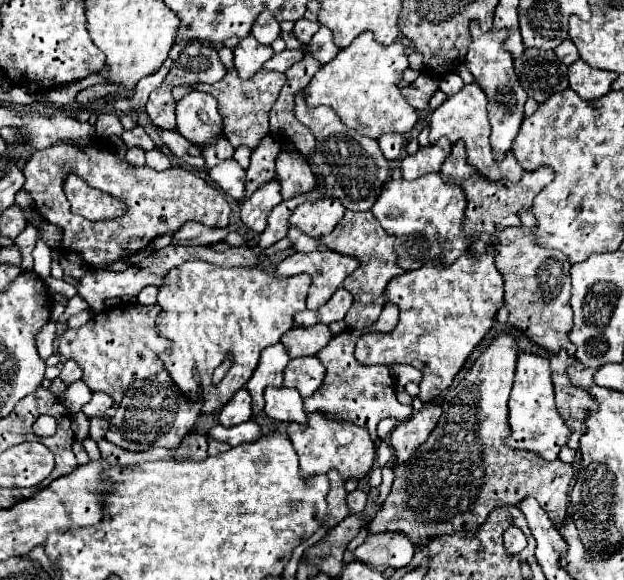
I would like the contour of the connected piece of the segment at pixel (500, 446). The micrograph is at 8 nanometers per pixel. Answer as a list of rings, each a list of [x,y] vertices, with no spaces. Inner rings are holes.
[[[506,334],[506,336],[498,336],[484,352],[482,356],[476,360],[476,364],[468,370],[466,378],[460,380],[458,384],[454,384],[450,390],[446,390],[444,394],[444,400],[442,400],[442,418],[438,422],[438,426],[432,430],[430,438],[426,440],[426,444],[422,444],[422,448],[416,452],[414,458],[410,458],[406,464],[402,466],[394,466],[394,484],[392,484],[392,490],[382,506],[382,510],[372,518],[370,522],[370,532],[378,534],[378,532],[400,532],[400,534],[406,534],[410,538],[410,542],[414,546],[426,546],[432,538],[436,536],[442,536],[442,534],[456,534],[456,532],[468,532],[468,534],[474,534],[482,524],[484,520],[488,518],[488,514],[494,510],[494,508],[500,508],[500,506],[518,506],[526,496],[534,496],[538,500],[538,504],[548,512],[550,520],[554,526],[562,524],[562,520],[566,518],[566,510],[568,510],[568,488],[570,488],[570,482],[572,482],[572,466],[570,464],[564,464],[562,460],[554,460],[554,462],[546,462],[546,460],[540,460],[540,456],[534,456],[532,452],[518,452],[514,448],[510,448],[506,444],[506,436],[510,434],[510,426],[508,426],[508,396],[510,396],[510,388],[512,388],[512,382],[514,382],[514,366],[516,366],[516,358],[518,358],[518,350],[516,350],[516,340],[514,336]]]

